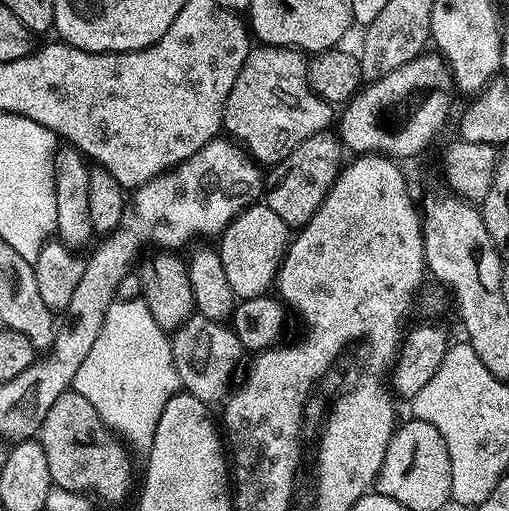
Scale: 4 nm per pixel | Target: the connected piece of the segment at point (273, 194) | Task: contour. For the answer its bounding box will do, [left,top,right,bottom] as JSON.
[263,129,343,229]

